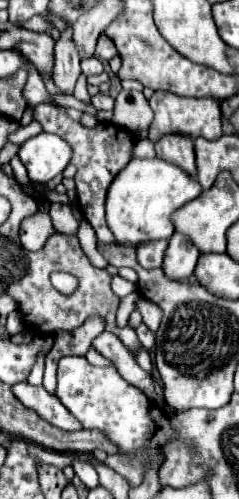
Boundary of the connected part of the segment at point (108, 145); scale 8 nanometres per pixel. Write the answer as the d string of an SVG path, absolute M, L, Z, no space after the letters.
M37 104L33 108L33 118L37 122L41 122L43 130L57 134L71 144L71 148L73 148L71 164L77 168L75 184L77 184L77 196L79 196L81 210L83 210L87 222L93 226L93 230L97 234L97 242L101 242L101 244L115 242L113 232L105 224L105 194L107 194L107 188L113 182L113 178L119 174L119 170L123 170L127 166L127 162L131 160L135 136L113 124L99 124L97 128L85 128L83 124L71 120L69 114L65 112L65 108L59 108L53 104Z

